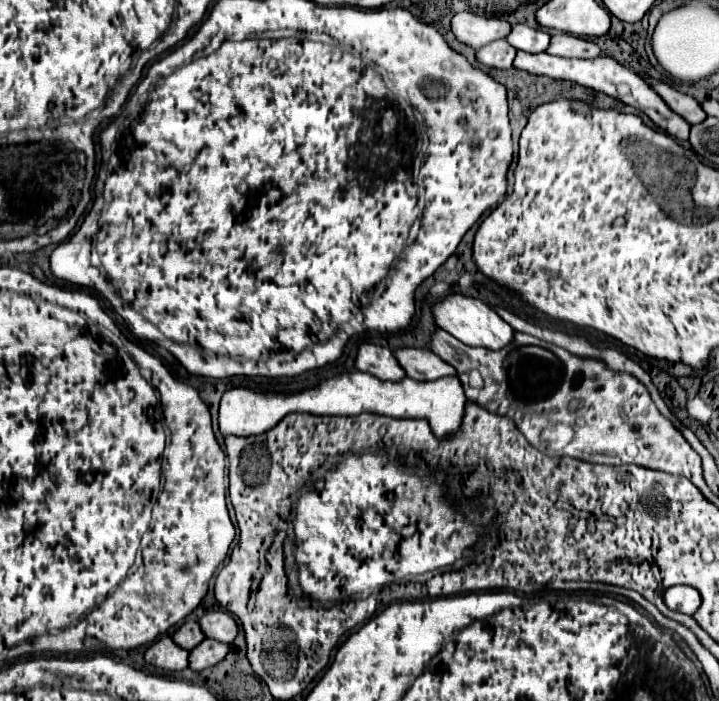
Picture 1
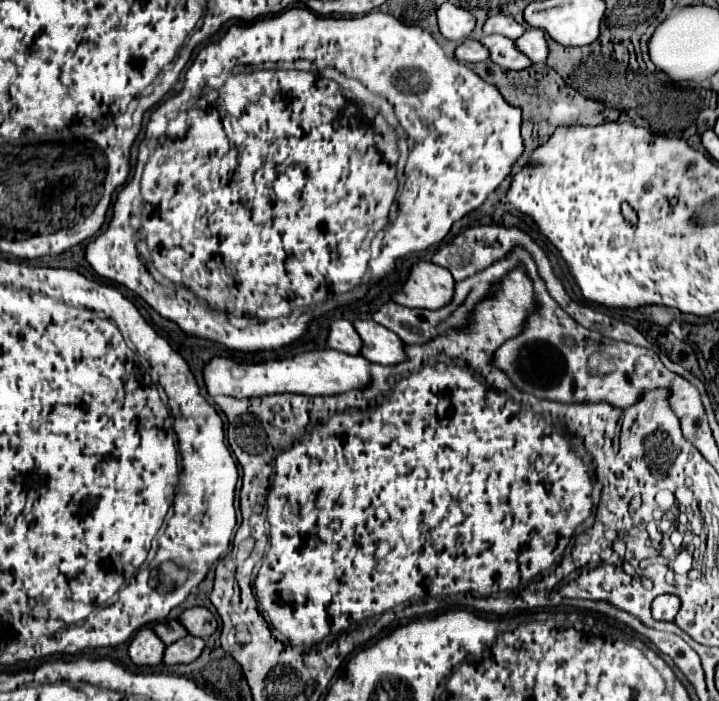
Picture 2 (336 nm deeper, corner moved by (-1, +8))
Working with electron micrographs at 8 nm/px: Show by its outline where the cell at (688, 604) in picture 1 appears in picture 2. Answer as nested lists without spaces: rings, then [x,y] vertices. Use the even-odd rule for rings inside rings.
[[[671,594],[657,596],[651,606],[651,614],[655,620],[673,620],[679,612],[679,598]]]

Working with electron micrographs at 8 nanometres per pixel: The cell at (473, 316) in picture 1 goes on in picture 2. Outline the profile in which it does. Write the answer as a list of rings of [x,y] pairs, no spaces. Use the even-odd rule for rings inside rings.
[[[417,262],[411,266],[409,276],[391,300],[409,308],[437,310],[451,302],[455,280],[451,272],[433,262]]]

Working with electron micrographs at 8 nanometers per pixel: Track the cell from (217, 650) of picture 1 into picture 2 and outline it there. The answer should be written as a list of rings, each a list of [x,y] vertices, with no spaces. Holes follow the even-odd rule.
[[[185,636],[165,648],[163,662],[165,664],[189,664],[199,658],[205,642],[195,636]]]

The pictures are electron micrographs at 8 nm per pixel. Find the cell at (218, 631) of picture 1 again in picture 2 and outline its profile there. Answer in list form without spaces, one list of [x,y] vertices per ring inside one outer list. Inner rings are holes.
[[[201,606],[189,608],[179,616],[179,622],[187,628],[187,632],[191,636],[199,636],[203,640],[207,640],[215,630],[217,630],[217,620],[215,616]]]

